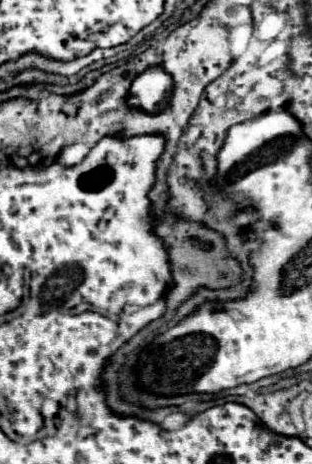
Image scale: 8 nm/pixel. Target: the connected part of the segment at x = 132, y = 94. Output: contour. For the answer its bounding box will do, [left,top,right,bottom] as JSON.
[124,65,174,113]

